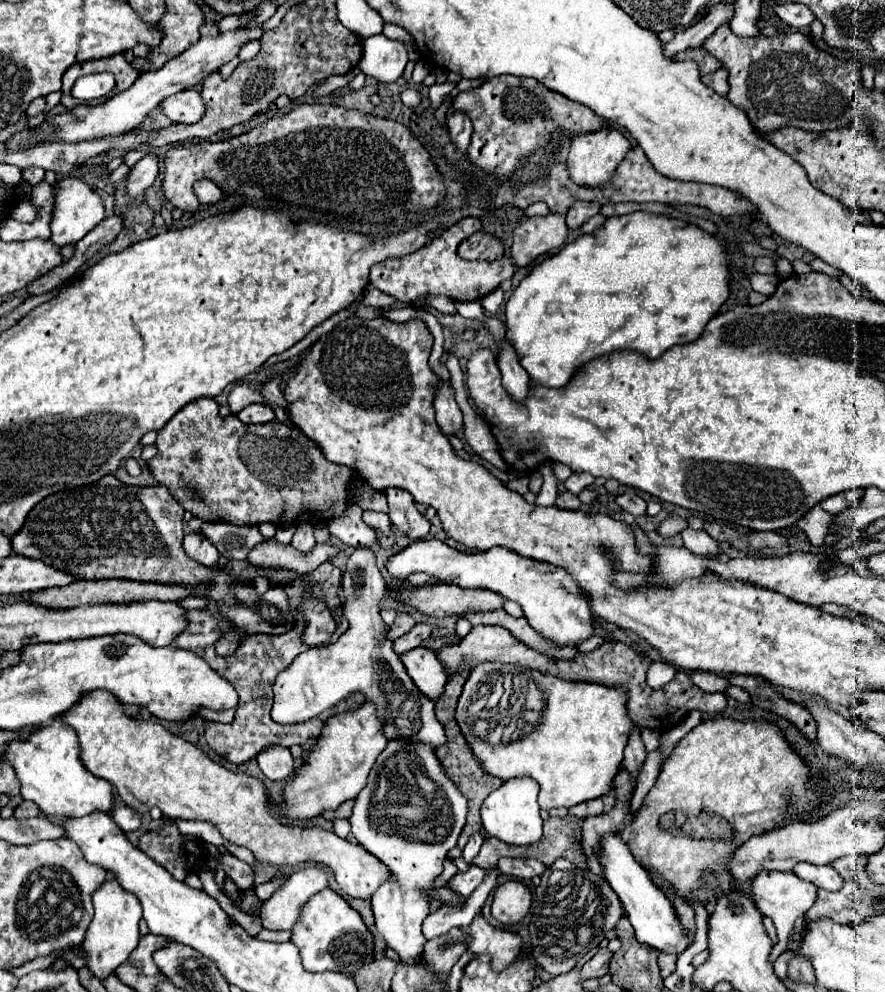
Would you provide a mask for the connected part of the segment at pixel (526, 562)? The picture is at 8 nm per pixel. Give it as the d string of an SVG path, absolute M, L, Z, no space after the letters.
M436 539L414 541L406 549L388 557L386 571L396 581L406 581L412 573L426 573L450 585L492 589L506 599L516 601L522 607L530 627L534 627L542 637L554 641L558 647L576 647L578 643L590 639L596 629L592 601L578 589L576 583L572 583L574 579L570 579L564 569L516 555L504 547L484 553L462 553Z

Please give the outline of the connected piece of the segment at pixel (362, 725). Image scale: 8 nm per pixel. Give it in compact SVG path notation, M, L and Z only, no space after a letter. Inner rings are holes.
M364 703L356 711L330 717L316 745L310 747L306 763L284 789L282 815L292 821L312 819L324 809L336 809L346 799L354 799L366 787L368 773L386 743L388 739L382 733L382 721L376 717L374 703Z

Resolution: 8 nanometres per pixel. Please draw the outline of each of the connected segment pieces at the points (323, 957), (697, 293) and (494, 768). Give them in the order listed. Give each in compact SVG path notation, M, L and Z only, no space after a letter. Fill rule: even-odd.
M332 889L308 899L302 907L300 919L292 929L290 939L298 949L306 969L310 971L338 971L354 975L360 967L374 961L374 937L366 929L362 917Z
M634 211L628 215L620 215L620 217L608 217L606 225L598 229L598 235L596 233L582 235L574 243L564 245L556 255L550 255L544 261L540 261L538 265L534 265L532 273L520 281L520 285L514 289L514 293L508 299L506 309L504 309L506 311L506 341L516 351L516 357L518 357L520 365L526 369L532 383L550 387L550 389L562 389L570 383L570 379L582 367L582 363L588 363L600 355L628 349L628 351L642 353L646 359L658 359L672 345L682 345L682 343L694 341L702 333L708 319L712 319L718 313L720 305L726 301L728 277L730 275L728 275L728 259L724 255L724 243L718 241L716 237L712 237L710 233L698 229L696 225L682 221L682 219L670 219L664 215L654 215L654 213L644 213L644 211Z
M482 663L482 665L478 665L476 669L470 671L470 675L464 683L464 689L462 689L462 695L460 695L458 707L456 707L456 723L460 725L460 731L466 737L472 753L476 755L478 763L482 765L482 769L488 775L498 777L502 781L512 779L512 777L532 777L532 779L536 779L540 783L540 807L550 811L554 807L574 807L582 801L602 797L612 787L612 781L614 781L614 777L620 769L620 763L622 763L624 747L628 743L628 733L632 729L632 719L626 713L626 701L624 699L626 699L626 695L622 691L616 691L616 689L610 691L604 685L590 685L590 683L582 683L582 681L576 681L576 683L574 681L564 681L564 679L558 679L558 677L552 677L552 675L542 675L540 671L530 671L530 669L514 667L514 665Z

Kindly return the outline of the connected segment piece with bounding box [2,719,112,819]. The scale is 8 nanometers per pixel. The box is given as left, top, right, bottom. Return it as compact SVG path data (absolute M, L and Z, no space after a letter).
M54 719L46 727L34 729L26 739L14 739L6 745L2 759L12 765L20 781L20 797L34 801L48 817L82 817L94 809L110 813L112 807L112 785L100 777L94 777L80 759L78 735Z

